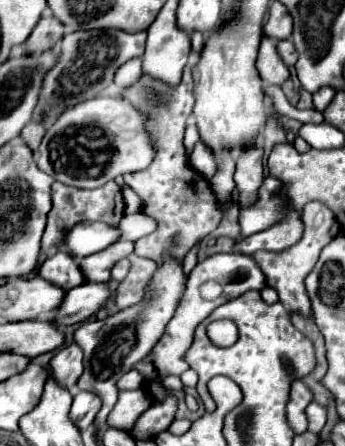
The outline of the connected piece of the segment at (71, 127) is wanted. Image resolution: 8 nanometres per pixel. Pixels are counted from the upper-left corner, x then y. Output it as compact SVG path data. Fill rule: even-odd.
M103 96L103 98L85 100L83 104L77 104L75 108L67 108L67 112L63 112L63 116L47 130L47 134L39 146L37 166L45 174L53 176L57 182L67 184L67 186L75 186L75 188L99 188L105 182L115 180L117 176L141 172L155 158L153 136L145 130L147 122L149 122L149 116L145 112L137 110L125 98Z

